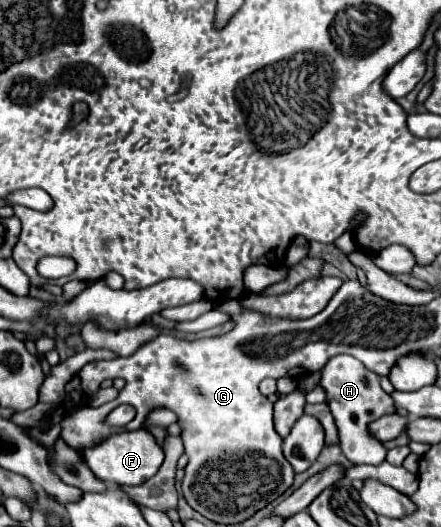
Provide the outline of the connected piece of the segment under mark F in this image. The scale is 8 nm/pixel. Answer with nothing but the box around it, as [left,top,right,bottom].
[83,428,163,486]

